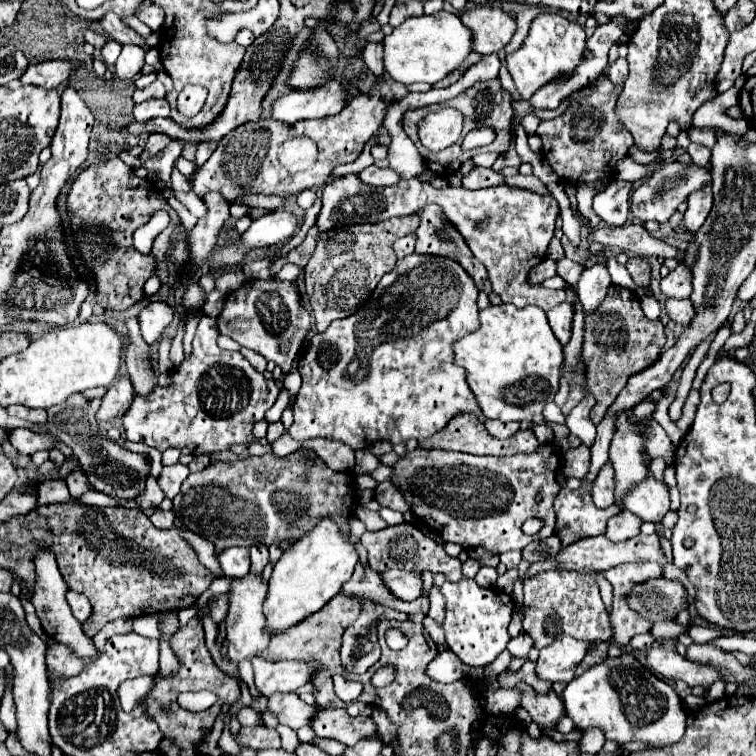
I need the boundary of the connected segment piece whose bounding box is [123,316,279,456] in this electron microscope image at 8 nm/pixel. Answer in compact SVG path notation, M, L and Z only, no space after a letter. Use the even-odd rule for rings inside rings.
M203 316L193 350L183 358L171 374L169 386L155 386L147 398L135 396L131 408L123 416L127 440L143 442L157 450L187 446L193 456L229 450L235 444L251 444L253 424L263 420L265 412L277 400L279 388L275 380L259 374L241 352L227 352L217 346L217 320Z

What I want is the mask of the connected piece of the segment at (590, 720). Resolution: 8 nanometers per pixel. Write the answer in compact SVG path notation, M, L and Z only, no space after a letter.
M629 652L617 658L607 656L601 664L591 666L567 684L561 698L567 716L577 728L603 728L605 738L619 744L643 742L653 748L665 748L677 744L685 732L687 710L679 694Z

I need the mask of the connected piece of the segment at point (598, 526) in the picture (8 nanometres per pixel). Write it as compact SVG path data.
M583 486L577 490L561 488L559 496L555 498L555 514L557 514L557 536L565 546L605 534L605 524L607 518L615 516L619 512L619 506L609 506L609 508L597 508L591 500L589 490Z

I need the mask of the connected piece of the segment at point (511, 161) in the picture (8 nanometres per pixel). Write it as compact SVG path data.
M511 125L510 148L506 153L504 153L504 160L499 160L498 158L497 161L493 164L492 169L495 172L501 172L501 170L504 169L499 167L519 167L522 164L522 161L515 150L515 140L516 140L516 136L514 133L514 128L513 125Z

